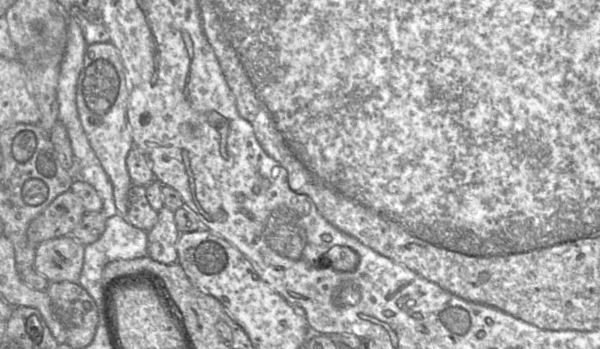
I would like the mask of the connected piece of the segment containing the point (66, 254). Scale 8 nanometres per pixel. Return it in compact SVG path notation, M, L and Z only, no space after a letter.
M71 235L53 238L36 247L34 269L49 282L78 283L85 246Z

